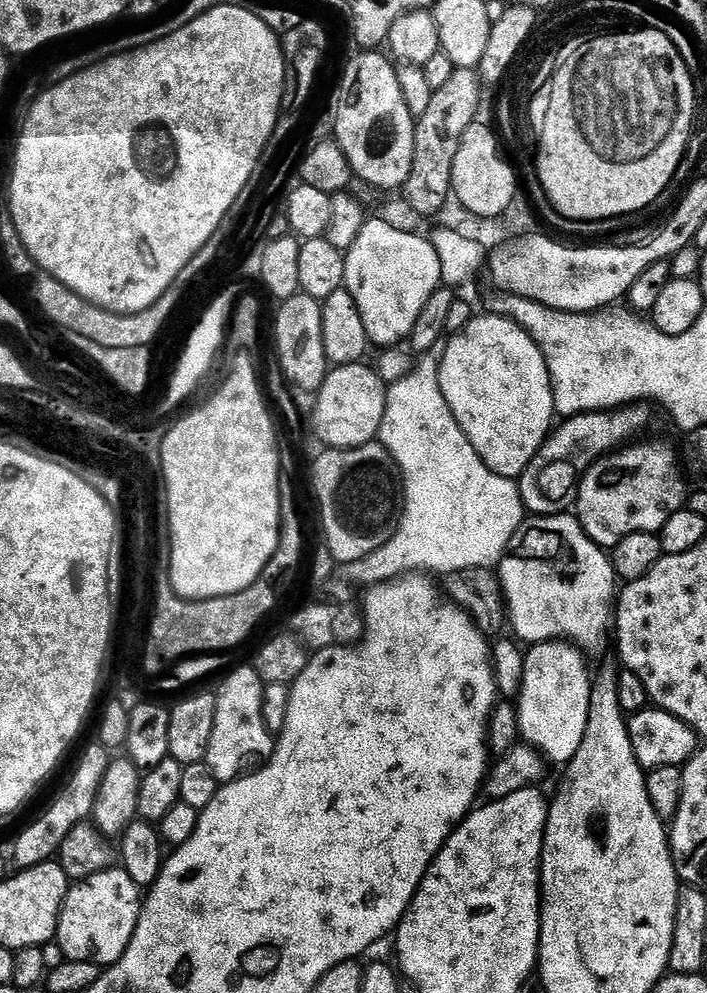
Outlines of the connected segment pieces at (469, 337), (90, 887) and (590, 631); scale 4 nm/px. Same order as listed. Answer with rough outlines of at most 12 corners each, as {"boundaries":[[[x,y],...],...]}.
{"boundaries":[[[481,315],[443,345],[442,394],[490,471],[554,428],[542,350]],[[113,866],[69,887],[55,943],[65,961],[117,964],[142,888]],[[572,514],[533,515],[498,575],[528,646],[588,654],[618,599],[611,555]]]}

